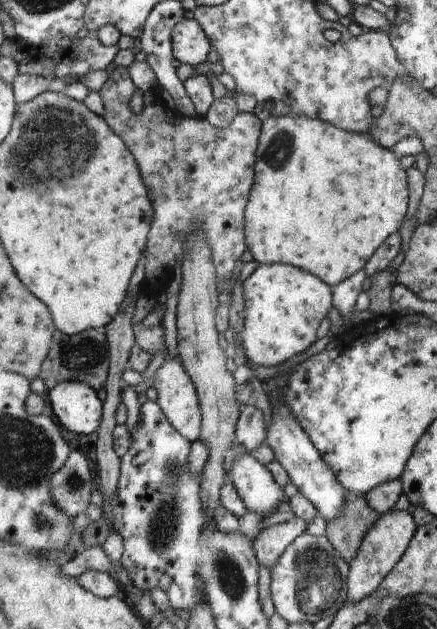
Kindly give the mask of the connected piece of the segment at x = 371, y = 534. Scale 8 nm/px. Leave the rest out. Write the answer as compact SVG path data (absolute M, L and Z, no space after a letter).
M393 509L379 515L372 527L366 530L355 558L348 564L350 567L347 581L347 603L359 602L377 590L381 581L393 570L393 567L407 550L417 527L414 516L408 511Z

